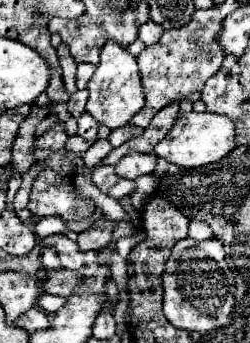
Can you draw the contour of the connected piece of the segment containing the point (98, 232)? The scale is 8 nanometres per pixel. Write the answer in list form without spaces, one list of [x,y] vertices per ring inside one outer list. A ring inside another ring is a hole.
[[[105,220],[101,226],[91,226],[87,230],[83,230],[77,238],[77,244],[81,250],[101,250],[111,242],[113,230],[115,230],[115,222],[113,220]]]

